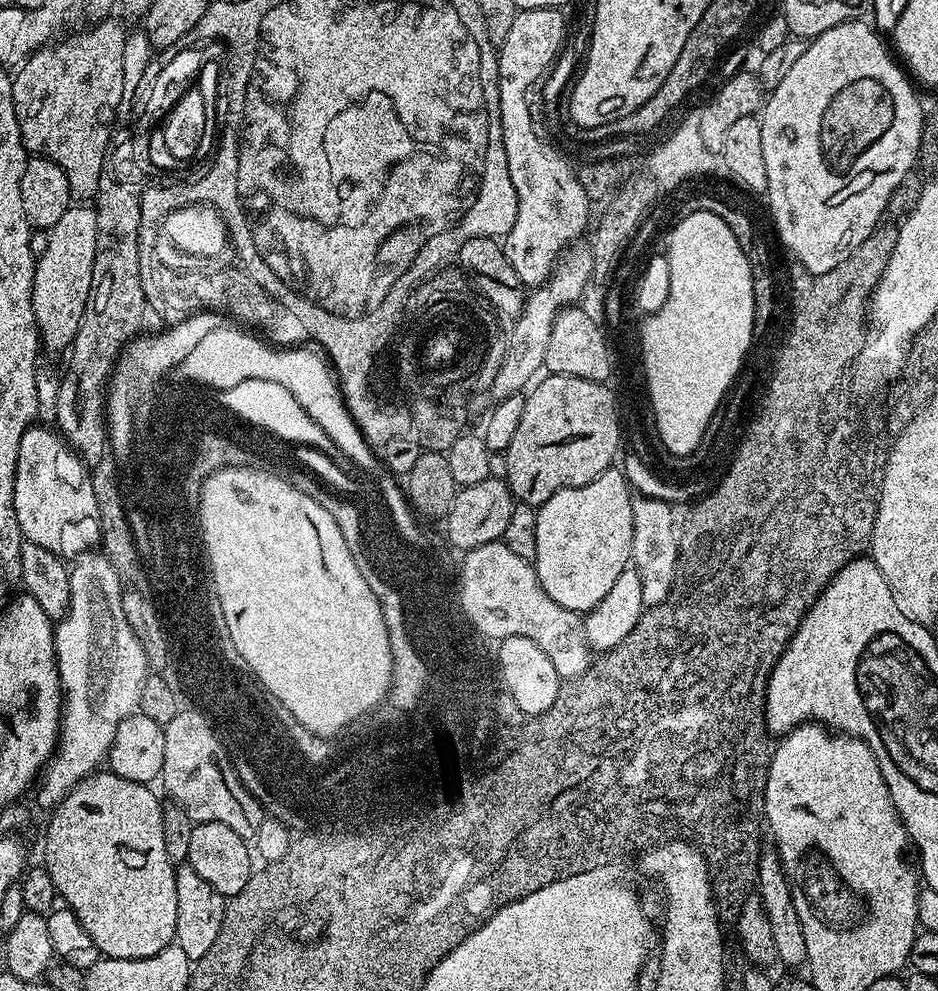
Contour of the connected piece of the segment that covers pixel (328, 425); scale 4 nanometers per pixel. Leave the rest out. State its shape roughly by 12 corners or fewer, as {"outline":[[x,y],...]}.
{"outline":[[302,346],[268,358],[270,378],[349,456],[373,469],[329,361]]}

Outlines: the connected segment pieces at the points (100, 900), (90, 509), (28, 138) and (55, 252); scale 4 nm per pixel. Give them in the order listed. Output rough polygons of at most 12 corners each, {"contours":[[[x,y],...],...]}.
{"contours":[[[97,770],[51,809],[56,895],[104,958],[176,938],[147,784]],[[59,431],[18,442],[14,514],[27,543],[94,546],[89,465]],[[112,19],[12,76],[24,147],[91,201],[121,111]],[[92,206],[68,208],[36,261],[43,347],[78,334],[98,242]]]}

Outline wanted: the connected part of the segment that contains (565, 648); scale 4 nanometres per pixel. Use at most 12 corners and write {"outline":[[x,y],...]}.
{"outline":[[500,540],[467,549],[460,611],[523,634],[575,678],[594,659],[581,613]]}

